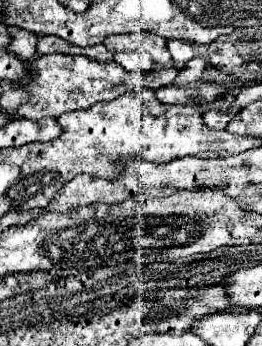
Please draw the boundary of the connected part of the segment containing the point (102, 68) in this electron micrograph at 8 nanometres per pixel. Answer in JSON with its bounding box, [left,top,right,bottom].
[21,54,179,118]

